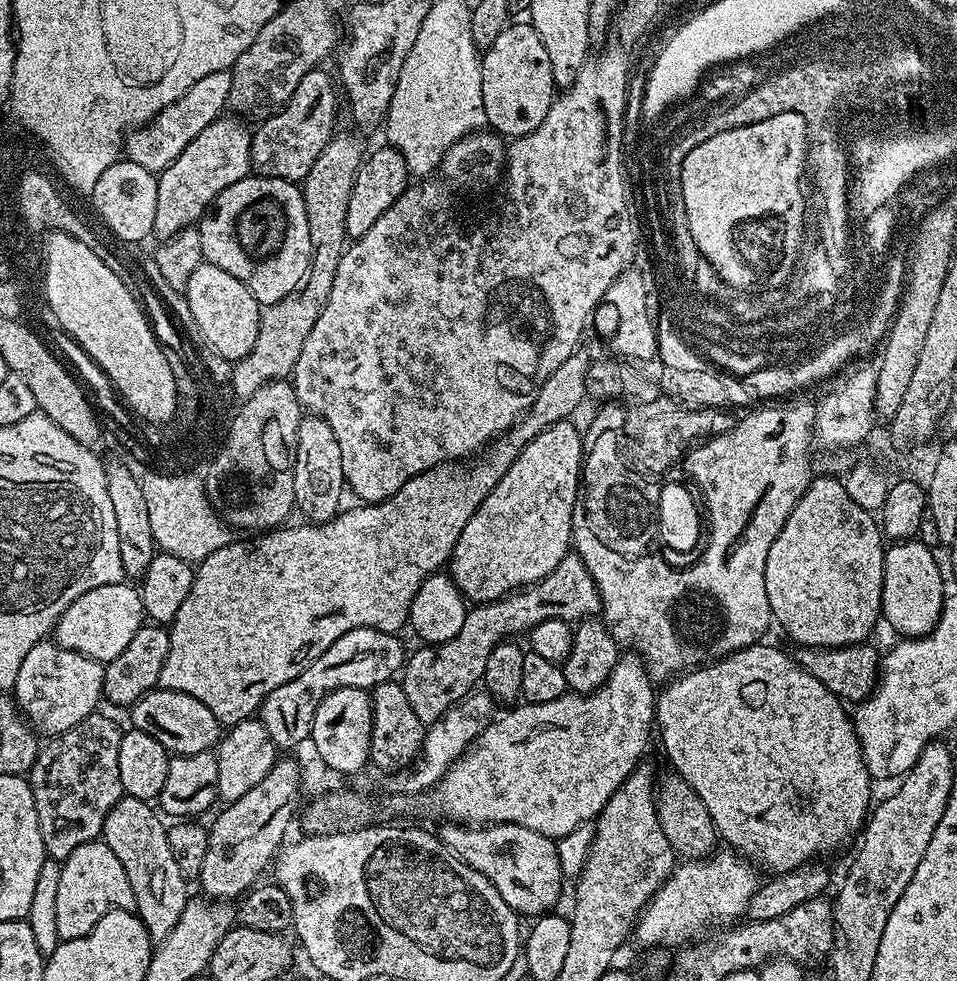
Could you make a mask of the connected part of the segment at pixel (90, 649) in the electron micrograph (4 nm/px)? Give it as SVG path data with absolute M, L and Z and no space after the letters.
M131 583L94 586L94 590L86 590L82 598L74 598L74 602L70 602L55 626L56 643L66 650L86 654L101 662L118 658L118 654L122 654L122 650L130 646L130 638L134 638L134 634L138 634L138 630L146 623L139 587L131 588L128 584Z

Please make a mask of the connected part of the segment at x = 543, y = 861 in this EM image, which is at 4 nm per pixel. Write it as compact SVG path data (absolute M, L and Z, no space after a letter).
M448 822L438 832L440 841L466 866L478 870L502 894L502 902L521 917L551 913L560 900L560 883L566 880L560 868L560 850L555 839L514 824L465 826Z

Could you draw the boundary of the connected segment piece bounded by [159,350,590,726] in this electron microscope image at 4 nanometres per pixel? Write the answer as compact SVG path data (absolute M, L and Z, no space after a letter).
M578 350L570 358L566 358L566 362L562 362L562 366L558 366L558 370L554 370L554 374L550 374L550 378L546 378L544 385L537 390L536 397L532 400L527 412L508 429L505 435L493 440L471 462L449 462L434 466L430 470L410 478L410 482L406 482L406 486L402 486L402 490L398 490L388 500L384 500L380 504L361 503L356 506L360 508L345 507L336 517L327 520L324 524L299 522L300 524L294 525L293 528L288 528L289 526L273 528L263 534L253 535L248 538L248 541L237 539L235 542L210 553L208 557L195 565L190 594L186 594L186 602L182 602L178 614L168 628L170 650L166 654L166 662L162 666L159 687L166 690L178 690L182 694L190 694L194 698L198 698L198 702L202 702L202 706L206 706L206 710L210 710L210 714L214 714L214 718L218 718L221 725L231 726L255 717L260 711L261 702L271 692L278 690L278 686L286 686L286 682L298 678L298 674L302 674L302 670L309 668L323 652L330 650L330 646L334 646L334 642L338 642L338 638L342 638L342 634L350 634L350 630L355 628L373 628L383 632L399 633L400 627L405 627L408 624L410 602L414 602L414 594L418 594L418 586L422 586L424 579L441 571L451 561L452 551L458 542L458 534L462 534L462 526L466 526L466 522L470 522L474 510L478 510L478 506L488 497L490 490L494 490L494 486L498 486L502 474L506 474L506 470L510 470L514 458L518 458L518 454L534 437L542 434L542 430L575 417L576 407L588 396L589 363L590 356L587 356L584 350Z

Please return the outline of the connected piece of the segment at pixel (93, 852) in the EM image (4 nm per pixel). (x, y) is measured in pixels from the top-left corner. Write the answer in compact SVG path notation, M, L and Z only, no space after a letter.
M97 838L78 846L78 850L62 861L58 874L56 924L60 939L82 938L107 912L116 908L123 912L136 911L134 890L130 890L130 878L126 878L122 862L118 862L114 850L110 850L103 839Z

